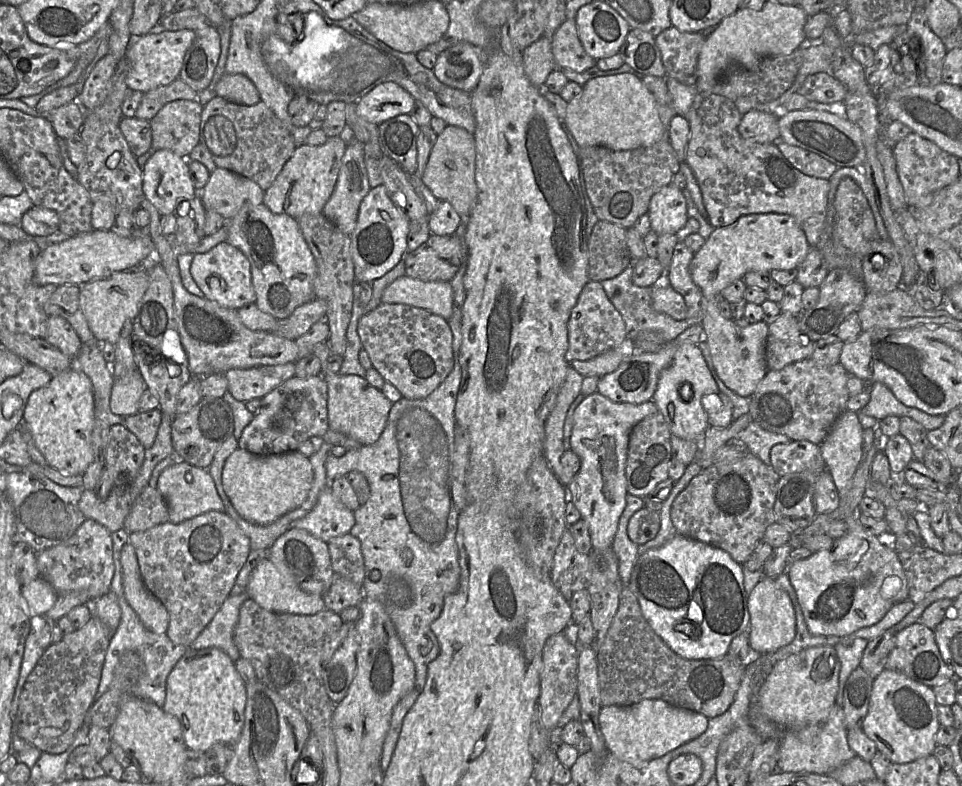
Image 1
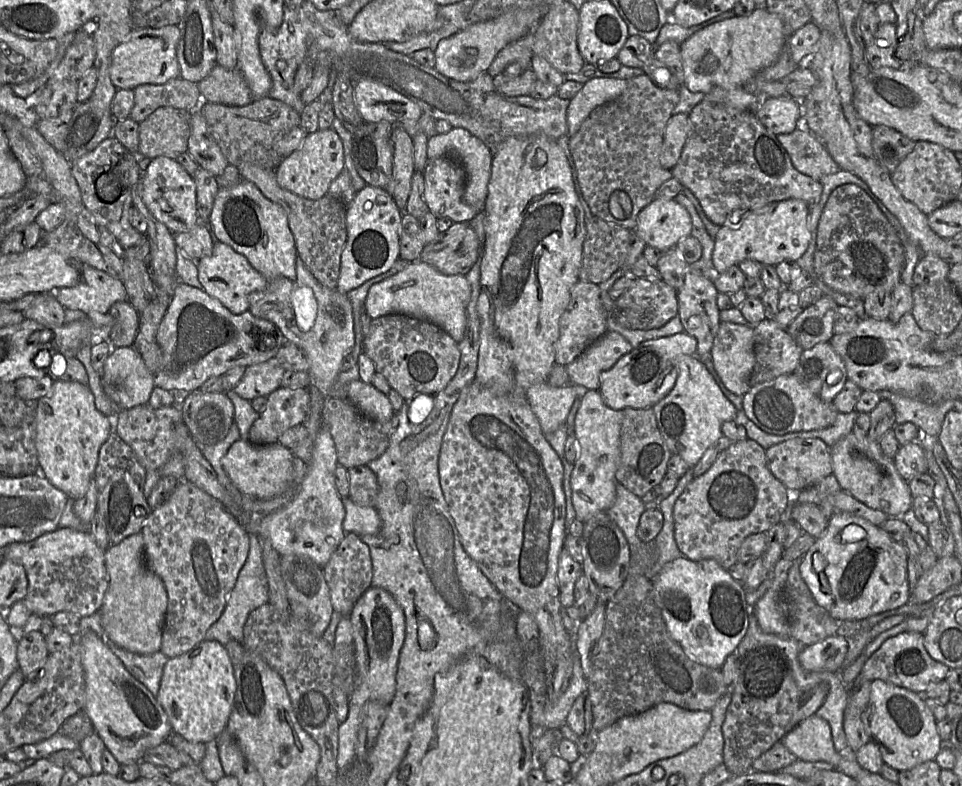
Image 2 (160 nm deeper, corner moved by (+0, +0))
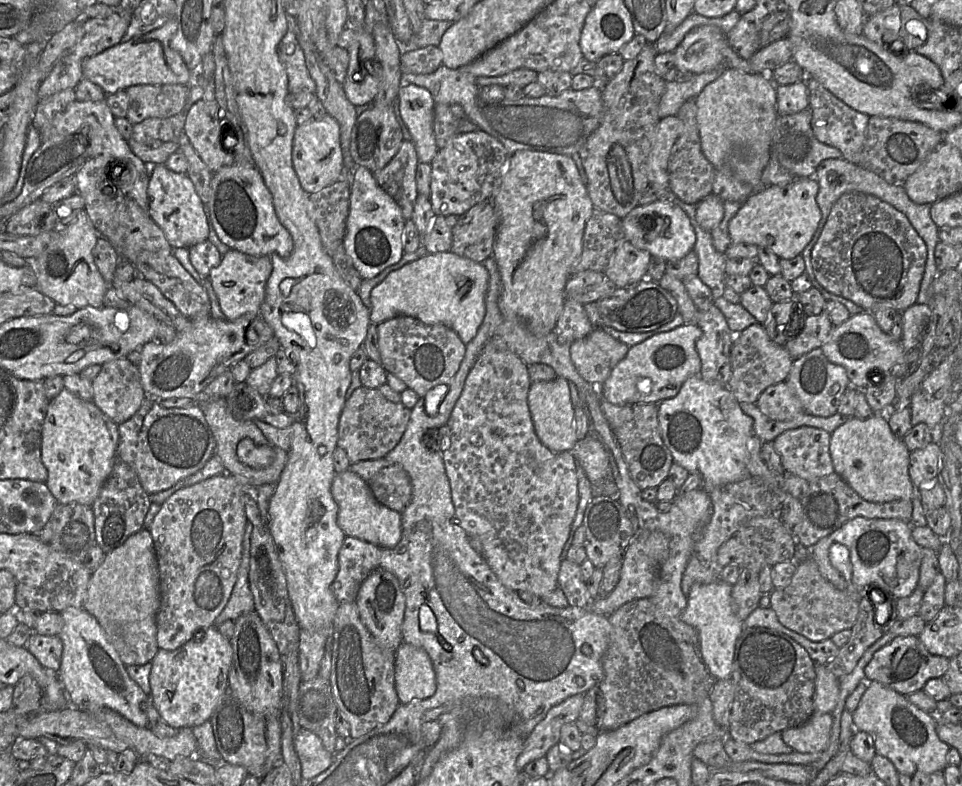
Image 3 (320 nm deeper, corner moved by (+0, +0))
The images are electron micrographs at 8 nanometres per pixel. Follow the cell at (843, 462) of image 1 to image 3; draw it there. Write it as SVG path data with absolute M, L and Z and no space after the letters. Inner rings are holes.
M859 516L845 522L834 532L808 548L811 549L811 557L816 562L822 576L836 588L845 591L859 603L867 595L871 604L873 603L869 592L876 589L882 594L876 595L874 606L893 605L892 600L909 596L918 586L923 548L912 538L911 525L913 525L912 522L900 519L867 519Z

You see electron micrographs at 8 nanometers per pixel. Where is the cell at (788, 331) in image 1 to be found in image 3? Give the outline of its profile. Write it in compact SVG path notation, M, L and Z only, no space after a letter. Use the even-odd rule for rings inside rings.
M755 323L744 329L741 333L735 333L735 335L731 348L732 377L727 383L727 387L733 392L739 403L756 403L766 388L786 381L794 359L783 345L779 345L769 338L763 324Z

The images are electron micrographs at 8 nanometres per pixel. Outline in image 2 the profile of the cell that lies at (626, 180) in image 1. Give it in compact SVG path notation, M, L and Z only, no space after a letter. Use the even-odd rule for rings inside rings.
M644 73L628 79L625 90L617 98L596 107L570 138L578 181L592 215L634 230L641 210L655 198L660 185L673 177L671 170L662 167L660 154L666 125L678 102L678 89L660 89Z

